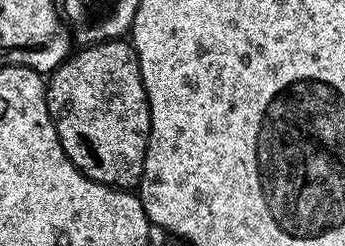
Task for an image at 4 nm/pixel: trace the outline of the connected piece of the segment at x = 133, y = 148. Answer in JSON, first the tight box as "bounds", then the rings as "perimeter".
{"bounds":[45,38,151,190],"perimeter":[[[120,38],[117,40],[102,40],[100,44],[89,44],[80,47],[78,50],[72,51],[67,59],[46,77],[45,83],[47,85],[49,114],[53,118],[53,126],[57,130],[57,138],[61,142],[61,150],[65,150],[65,154],[73,162],[73,166],[77,166],[79,172],[85,173],[88,178],[96,180],[98,184],[109,184],[124,190],[134,189],[143,173],[143,159],[145,158],[145,150],[151,133],[151,111],[147,101],[147,91],[141,78],[141,66],[134,46],[126,39]]]}

